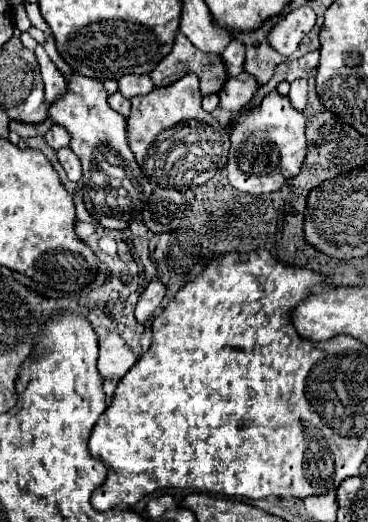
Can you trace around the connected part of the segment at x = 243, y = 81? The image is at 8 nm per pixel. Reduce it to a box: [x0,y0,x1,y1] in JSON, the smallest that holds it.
[218,71,260,113]

